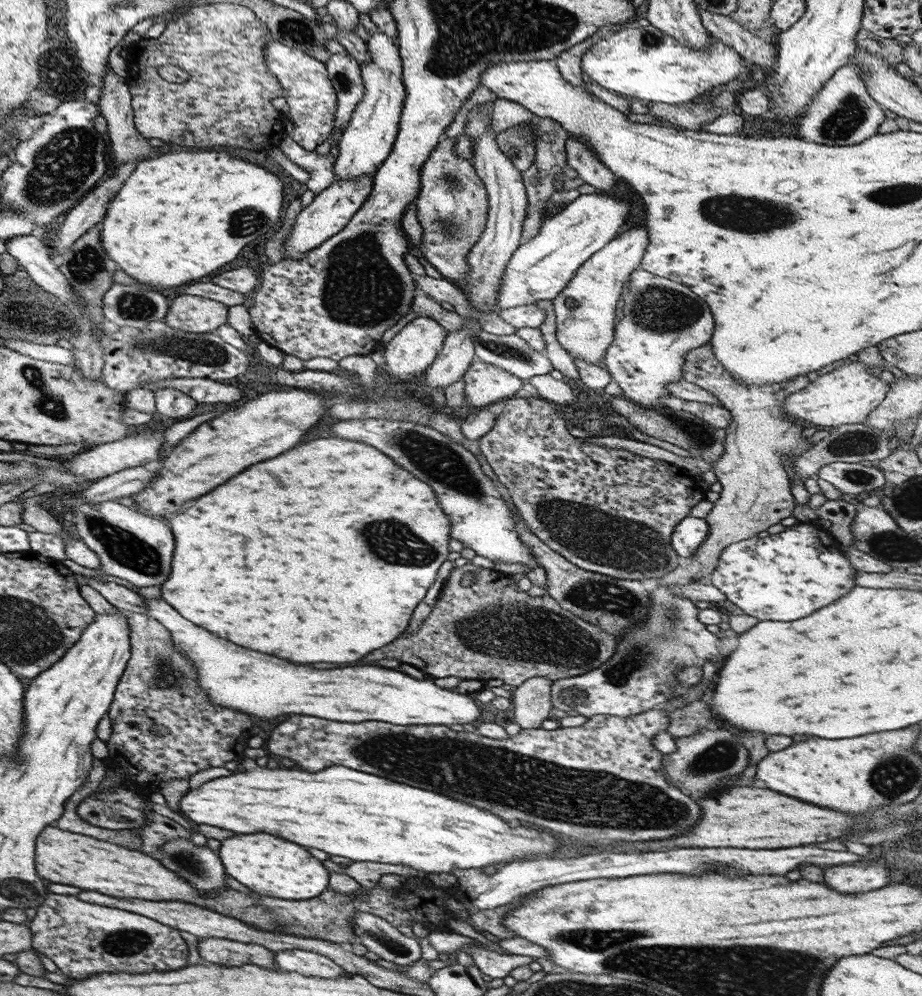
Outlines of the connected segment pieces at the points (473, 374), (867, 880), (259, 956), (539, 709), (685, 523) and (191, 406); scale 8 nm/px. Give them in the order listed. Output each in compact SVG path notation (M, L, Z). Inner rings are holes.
M477 359L469 363L461 379L464 398L473 408L501 405L507 398L523 392L520 378Z
M864 859L851 866L831 866L825 870L823 884L829 886L831 890L837 890L837 894L861 894L861 892L877 890L885 886L889 880L887 870L877 864L883 862Z
M207 938L197 942L197 954L215 964L223 966L241 966L241 964L257 964L263 968L275 968L273 956L267 948L256 944L241 944L225 938Z
M533 676L511 690L509 699L513 703L513 722L521 729L541 726L552 709L550 700L551 680Z
M685 516L674 527L670 537L670 545L678 557L689 557L701 545L708 534L708 525L703 518Z
M165 388L153 394L156 411L164 418L185 420L197 406L193 398L182 394L179 390Z

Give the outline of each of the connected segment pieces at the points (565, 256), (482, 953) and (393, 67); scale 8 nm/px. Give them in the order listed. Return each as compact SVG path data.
M580 194L565 204L558 214L544 217L539 233L530 241L520 243L505 263L499 277L493 311L515 306L533 305L537 300L553 300L565 288L578 266L594 252L617 236L619 226L628 216L629 200L600 194Z
M461 946L460 950L471 956L473 964L481 974L491 978L503 979L513 968L533 962L532 956L500 954L487 948L477 948L475 946Z
M367 30L371 35L365 41L369 60L358 66L361 75L363 94L357 106L351 112L347 126L342 130L336 147L338 155L333 161L334 180L357 181L362 176L373 176L378 166L389 156L389 151L396 141L400 110L406 92L402 82L402 61L397 44L382 32Z

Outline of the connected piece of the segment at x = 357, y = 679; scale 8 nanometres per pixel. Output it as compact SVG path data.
M144 598L149 616L154 618L167 632L173 650L177 650L181 656L190 663L197 672L197 686L207 694L209 702L213 706L225 706L237 712L243 712L247 716L255 716L259 720L275 720L279 716L287 714L309 714L315 718L335 720L335 722L363 722L363 720L379 721L394 725L443 725L451 724L475 724L482 720L479 705L467 694L456 693L455 690L443 689L433 683L433 679L418 674L403 674L411 672L401 668L401 672L389 670L389 668L377 668L377 666L347 666L347 668L333 668L333 670L317 670L311 666L299 666L285 662L281 658L259 654L253 650L247 650L243 646L235 646L233 642L219 638L201 626L195 626L193 622L181 618L169 604L163 600Z

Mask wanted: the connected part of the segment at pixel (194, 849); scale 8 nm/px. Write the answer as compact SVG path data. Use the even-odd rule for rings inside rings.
M185 838L169 840L159 848L159 856L155 856L155 859L202 894L225 886L219 858L205 845L196 846Z

